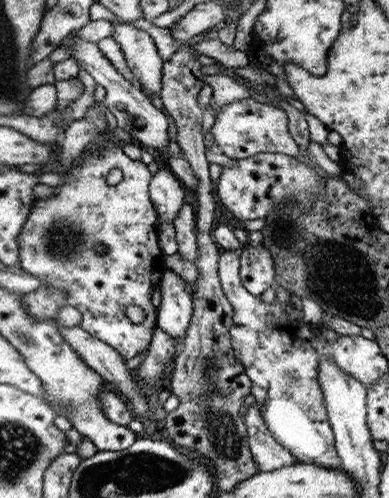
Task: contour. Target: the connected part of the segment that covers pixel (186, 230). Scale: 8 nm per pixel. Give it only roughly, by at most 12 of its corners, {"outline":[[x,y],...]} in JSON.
{"outline":[[186,202],[177,211],[174,236],[177,254],[197,259],[196,216]]}

